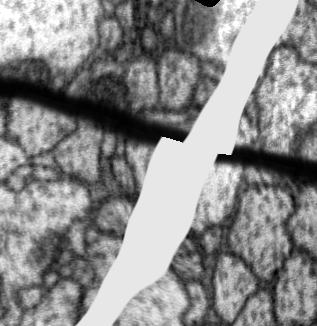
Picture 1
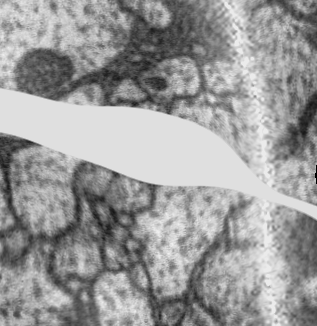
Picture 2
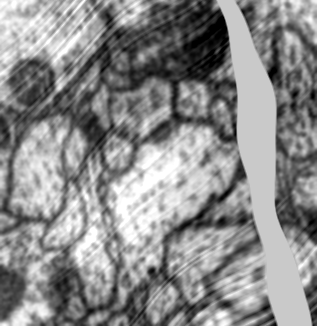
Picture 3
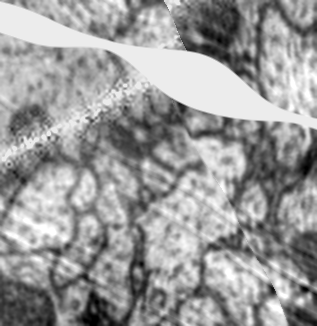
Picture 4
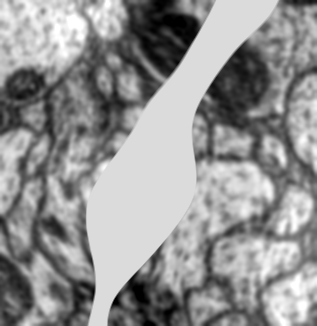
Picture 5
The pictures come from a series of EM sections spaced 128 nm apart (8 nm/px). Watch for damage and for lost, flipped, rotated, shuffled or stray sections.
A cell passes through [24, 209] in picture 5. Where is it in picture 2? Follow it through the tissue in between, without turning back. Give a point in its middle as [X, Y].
[82, 255]

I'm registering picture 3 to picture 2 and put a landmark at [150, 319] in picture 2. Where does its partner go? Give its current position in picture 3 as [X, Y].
[123, 286]

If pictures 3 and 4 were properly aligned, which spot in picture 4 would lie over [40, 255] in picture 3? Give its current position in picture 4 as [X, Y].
[58, 279]

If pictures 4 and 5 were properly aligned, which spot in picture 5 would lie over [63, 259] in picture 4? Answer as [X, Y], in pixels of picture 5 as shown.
[14, 216]

